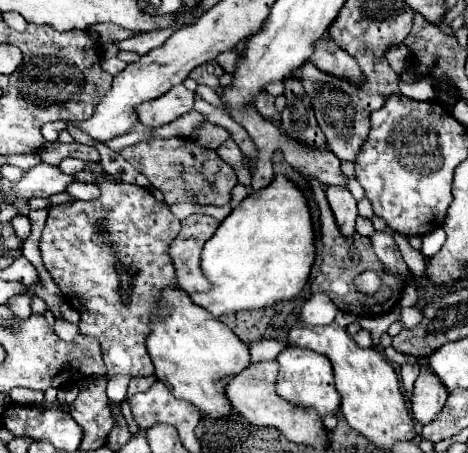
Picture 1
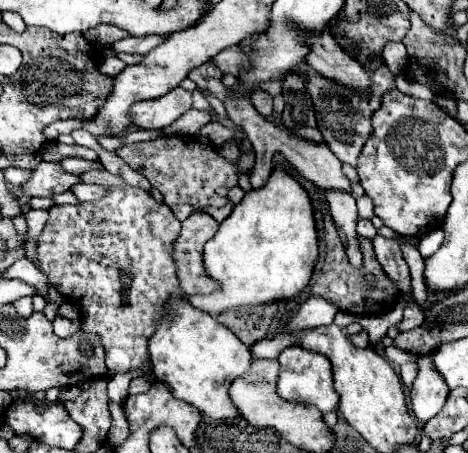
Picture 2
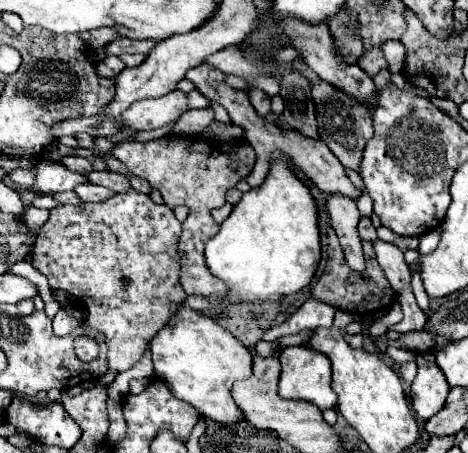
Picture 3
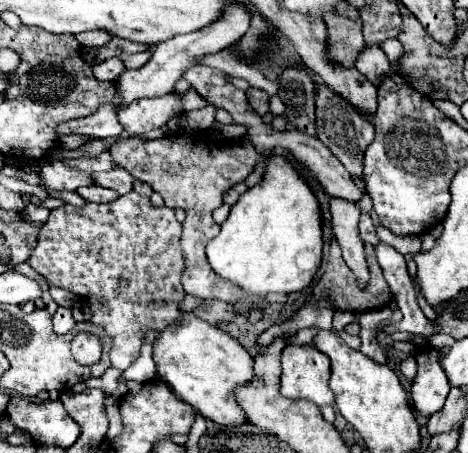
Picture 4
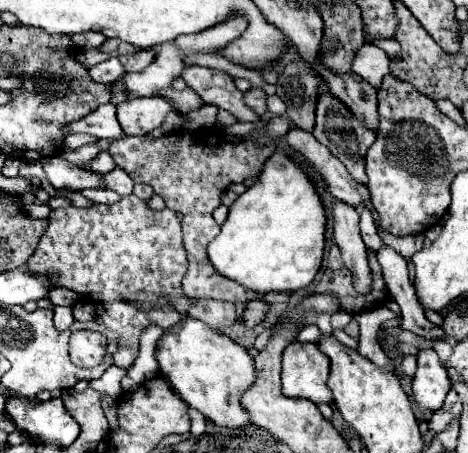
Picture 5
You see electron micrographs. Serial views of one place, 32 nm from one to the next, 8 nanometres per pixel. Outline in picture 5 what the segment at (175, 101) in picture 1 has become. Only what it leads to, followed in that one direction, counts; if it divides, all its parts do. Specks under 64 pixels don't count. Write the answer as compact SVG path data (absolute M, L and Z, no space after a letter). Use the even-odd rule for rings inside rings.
M134 98L116 106L116 116L126 136L144 136L158 128L166 114L174 110L164 98Z

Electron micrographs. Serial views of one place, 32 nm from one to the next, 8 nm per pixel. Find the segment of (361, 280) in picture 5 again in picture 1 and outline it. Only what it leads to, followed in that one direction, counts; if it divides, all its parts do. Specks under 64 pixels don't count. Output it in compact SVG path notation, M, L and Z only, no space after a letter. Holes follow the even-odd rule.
M332 186L332 188L326 190L326 198L328 198L328 204L330 204L330 208L332 208L332 214L334 214L334 218L336 218L336 224L338 224L338 228L340 228L342 236L350 240L348 244L350 244L352 262L358 264L358 262L360 262L360 254L358 254L358 250L354 248L354 244L352 244L352 238L354 238L354 234L356 234L354 224L356 224L356 218L358 218L356 200L354 200L354 196L350 194L348 188L336 188L336 186Z

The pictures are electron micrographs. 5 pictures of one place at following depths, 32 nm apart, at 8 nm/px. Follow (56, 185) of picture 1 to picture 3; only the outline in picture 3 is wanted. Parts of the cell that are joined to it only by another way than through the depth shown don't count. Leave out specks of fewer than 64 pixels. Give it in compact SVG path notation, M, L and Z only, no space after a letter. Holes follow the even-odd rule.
M40 160L38 164L38 176L36 176L36 188L44 194L74 190L78 184L88 182L84 174L68 170L62 162L52 160Z

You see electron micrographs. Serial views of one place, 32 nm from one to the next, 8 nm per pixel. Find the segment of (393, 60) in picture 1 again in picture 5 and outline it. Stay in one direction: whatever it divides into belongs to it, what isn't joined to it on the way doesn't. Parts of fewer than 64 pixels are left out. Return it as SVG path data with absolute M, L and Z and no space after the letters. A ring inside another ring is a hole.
M393 38L375 40L373 41L373 44L383 49L390 59L392 59L392 57L400 51L400 45Z

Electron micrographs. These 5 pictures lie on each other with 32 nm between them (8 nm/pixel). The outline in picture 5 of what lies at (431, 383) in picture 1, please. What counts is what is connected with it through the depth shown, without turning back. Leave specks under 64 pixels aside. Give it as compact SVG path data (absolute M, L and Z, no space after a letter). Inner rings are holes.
M420 350L418 352L418 370L414 374L412 392L422 412L434 412L444 404L446 394L450 392L450 378L446 368L440 364L436 352Z

